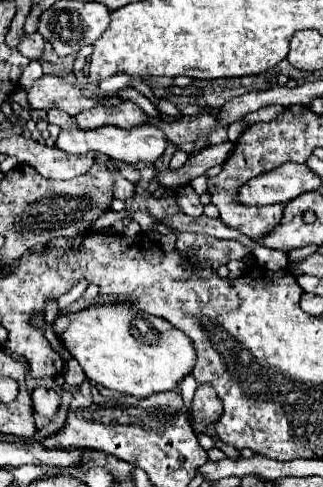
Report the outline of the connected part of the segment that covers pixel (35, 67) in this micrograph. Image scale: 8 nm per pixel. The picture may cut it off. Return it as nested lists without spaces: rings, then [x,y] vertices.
[[[32,60],[28,66],[26,66],[26,70],[22,72],[22,76],[20,76],[20,86],[26,90],[26,88],[30,88],[30,84],[36,80],[36,78],[40,78],[44,72],[42,72],[42,64],[38,62],[38,60]]]

